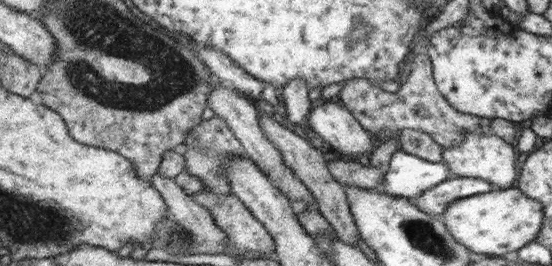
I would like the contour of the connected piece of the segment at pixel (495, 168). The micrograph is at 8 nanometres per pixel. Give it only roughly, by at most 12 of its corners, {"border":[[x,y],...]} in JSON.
{"border":[[494,133],[443,148],[454,177],[500,190],[519,177],[516,153]]}

